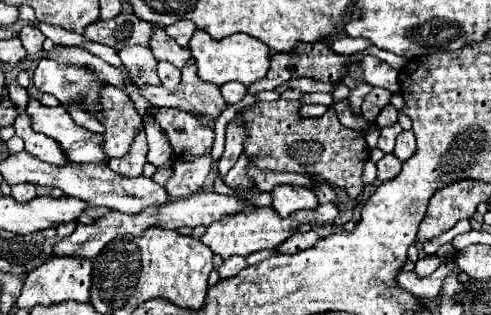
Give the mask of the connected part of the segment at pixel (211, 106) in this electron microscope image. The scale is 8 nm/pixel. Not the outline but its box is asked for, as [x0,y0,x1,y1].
[137,60,227,122]

